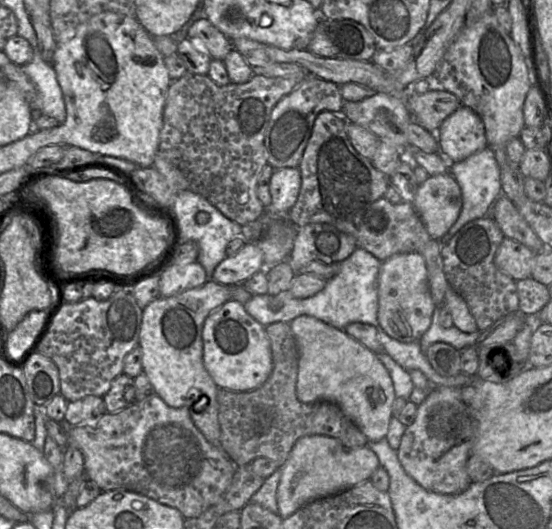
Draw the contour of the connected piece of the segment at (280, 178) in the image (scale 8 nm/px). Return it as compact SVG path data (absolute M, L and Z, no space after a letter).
M299 167L274 169L270 181L272 197L269 209L277 213L288 213L299 196L301 174Z

